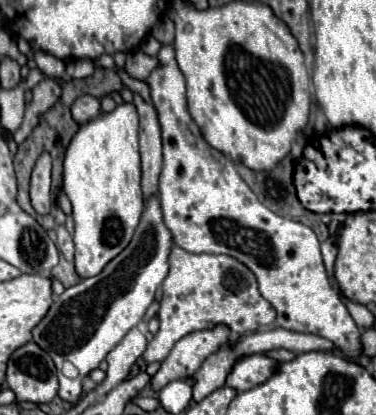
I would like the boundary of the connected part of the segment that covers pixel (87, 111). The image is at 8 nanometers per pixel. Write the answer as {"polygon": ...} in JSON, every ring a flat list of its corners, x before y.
{"polygon":[[79,96,73,106,71,106,71,116,77,124,87,124,89,120,93,120,95,116,101,114,101,104,97,98,93,96]]}

